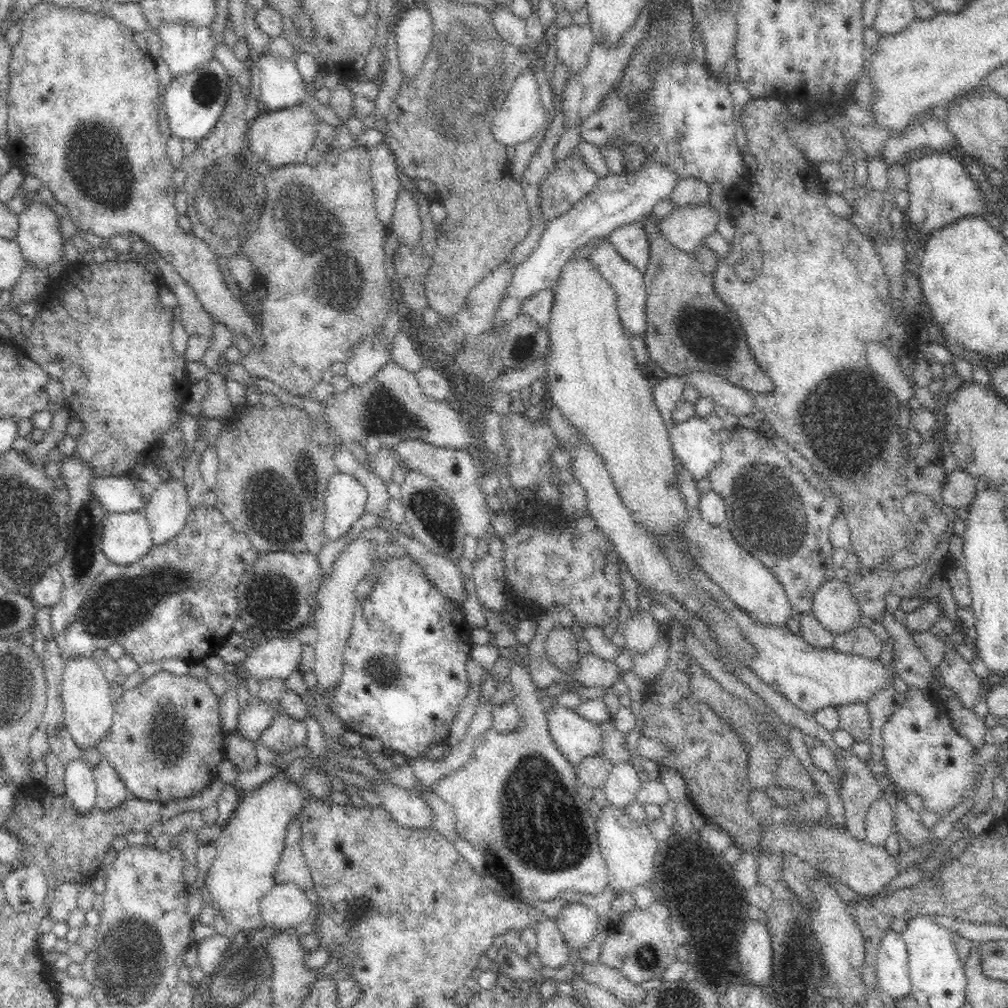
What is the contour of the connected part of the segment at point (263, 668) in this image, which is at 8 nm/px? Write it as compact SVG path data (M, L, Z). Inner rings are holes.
M296 638L272 639L256 647L247 656L240 670L245 676L262 680L288 680L299 670L303 644Z

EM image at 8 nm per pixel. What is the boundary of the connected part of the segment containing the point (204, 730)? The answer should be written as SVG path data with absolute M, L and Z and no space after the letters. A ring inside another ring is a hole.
M159 671L116 699L111 721L110 728L93 747L102 761L110 763L130 798L158 803L186 800L216 780L218 765L225 758L225 732L221 727L219 700L206 680L191 674L178 676Z

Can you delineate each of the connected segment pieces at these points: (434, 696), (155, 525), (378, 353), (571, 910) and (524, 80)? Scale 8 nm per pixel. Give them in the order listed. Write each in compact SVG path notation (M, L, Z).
M389 557L388 560L389 565L375 584L371 595L359 601L356 606L353 628L343 652L344 672L342 672L340 688L336 692L336 698L332 705L348 730L358 732L362 737L378 738L384 749L396 750L411 759L412 757L422 757L430 746L446 741L451 722L469 691L466 665L474 644L469 640L472 629L465 621L464 612L438 590L438 587L424 574L424 569L416 561L412 558L396 559L394 557Z
M171 478L170 481L161 483L156 488L156 491L154 491L149 502L145 504L143 511L150 523L153 546L162 546L162 544L170 542L172 538L180 534L191 511L190 505L187 503L184 482L180 483L174 478Z
M382 333L372 341L363 341L353 351L346 366L346 379L350 387L363 388L390 360L391 348L385 348Z
M582 902L570 903L558 913L557 929L563 934L567 948L582 951L598 936L598 914Z
M526 71L513 81L500 112L493 118L491 134L507 148L514 148L535 138L542 127L546 126L546 112L540 99L538 82L532 71Z

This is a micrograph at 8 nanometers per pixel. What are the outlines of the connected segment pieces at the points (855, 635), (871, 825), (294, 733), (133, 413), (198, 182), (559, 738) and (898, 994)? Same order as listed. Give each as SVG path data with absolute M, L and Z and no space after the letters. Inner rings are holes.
M858 625L852 630L840 633L834 640L834 649L843 653L854 653L870 659L880 656L882 643L867 625Z
M883 796L872 804L866 816L865 832L865 842L876 847L885 847L893 834L893 811Z
M278 714L264 729L259 742L276 753L292 751L308 744L308 730L301 720Z
M109 261L101 265L82 264L80 280L64 280L62 284L77 284L79 291L56 294L60 304L48 300L54 308L32 318L32 334L22 351L33 363L40 364L51 378L60 381L64 404L74 417L82 421L82 429L75 439L75 455L92 469L96 476L124 474L132 466L133 458L160 439L182 412L179 404L178 380L175 373L186 371L183 356L172 347L174 316L160 300L160 280L134 261Z
M230 78L230 83L230 100L220 122L205 140L198 142L195 152L182 157L180 168L187 174L183 189L188 197L185 215L193 228L191 234L204 241L214 253L228 288L238 300L244 301L246 295L230 271L230 260L241 255L242 240L246 241L243 237L251 238L260 229L266 185L262 184L264 177L258 173L260 160L249 148L250 123L245 115L247 99L234 79ZM238 226L246 228L240 230Z
M558 703L548 708L546 715L548 715L548 726L552 739L573 767L577 767L586 758L604 755L604 743L602 743L604 742L604 727L600 723L590 722L572 709L559 707Z
M892 929L884 934L880 945L876 962L877 986L897 1003L911 994L907 945L901 934Z

